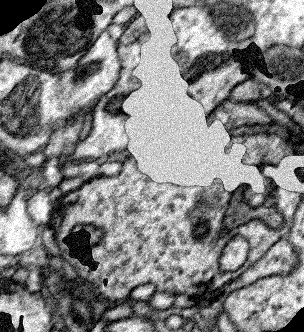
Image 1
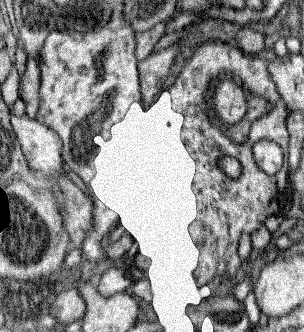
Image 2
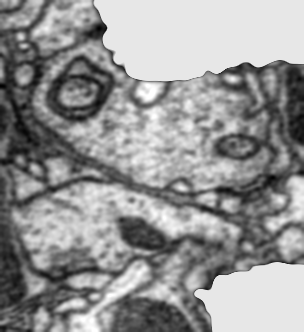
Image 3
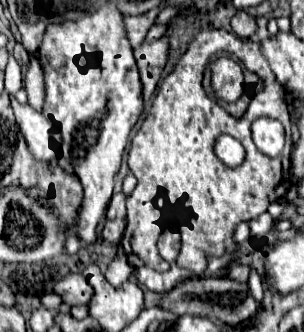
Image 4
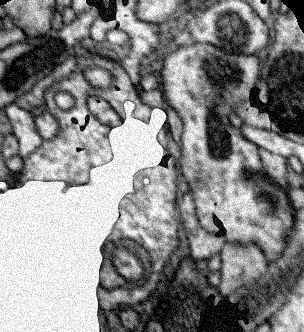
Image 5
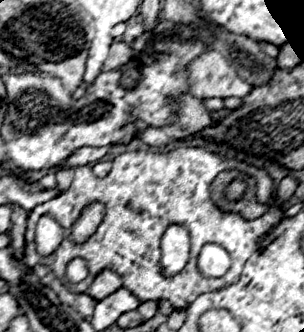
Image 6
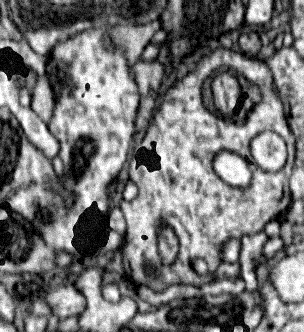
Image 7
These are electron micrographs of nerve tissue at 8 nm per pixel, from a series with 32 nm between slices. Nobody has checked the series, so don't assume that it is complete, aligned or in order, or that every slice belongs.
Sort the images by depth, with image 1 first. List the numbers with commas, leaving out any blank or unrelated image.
1, 2, 4, 3, 7, 5, 6

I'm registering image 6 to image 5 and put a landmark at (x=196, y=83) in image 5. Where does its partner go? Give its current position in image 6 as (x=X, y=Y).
(x=46, y=138)

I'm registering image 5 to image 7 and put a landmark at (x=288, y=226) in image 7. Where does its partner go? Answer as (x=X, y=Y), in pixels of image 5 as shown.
(x=1, y=176)

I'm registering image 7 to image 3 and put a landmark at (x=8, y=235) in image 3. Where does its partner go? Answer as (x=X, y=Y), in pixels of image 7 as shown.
(x=90, y=19)

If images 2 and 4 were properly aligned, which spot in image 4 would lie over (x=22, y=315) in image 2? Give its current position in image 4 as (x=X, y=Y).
(x=29, y=293)

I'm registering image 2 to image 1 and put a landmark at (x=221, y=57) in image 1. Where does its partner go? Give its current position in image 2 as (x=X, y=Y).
(x=108, y=46)

